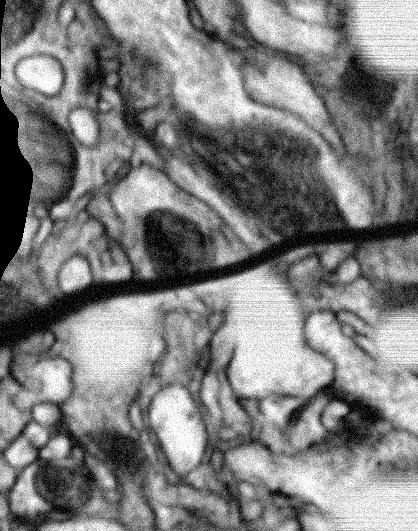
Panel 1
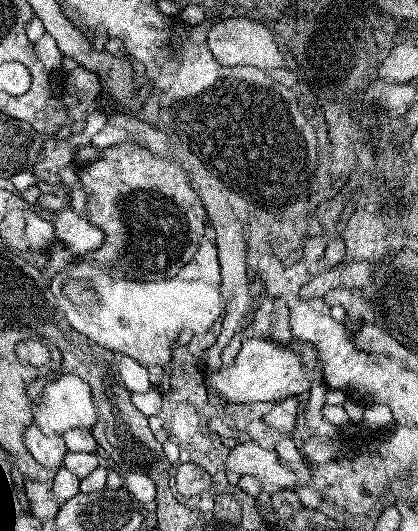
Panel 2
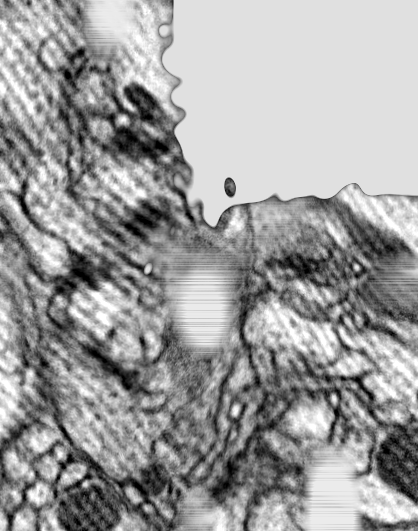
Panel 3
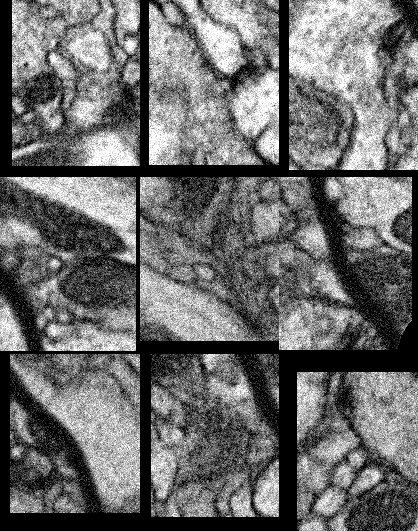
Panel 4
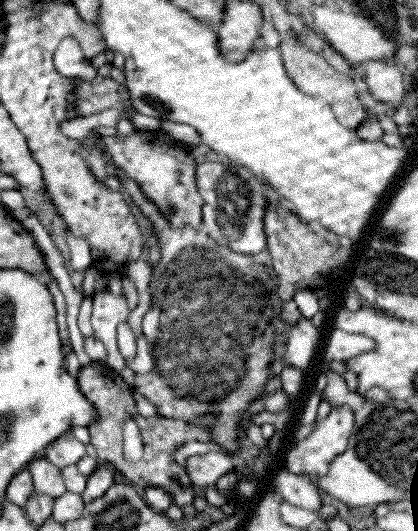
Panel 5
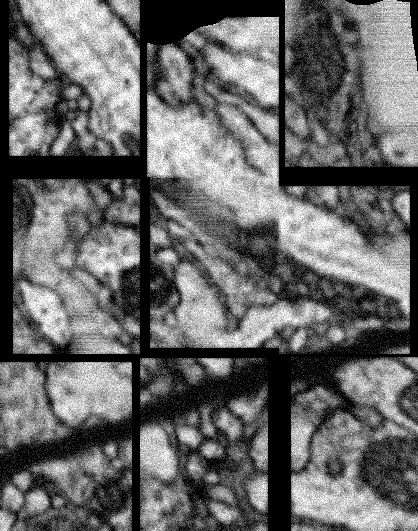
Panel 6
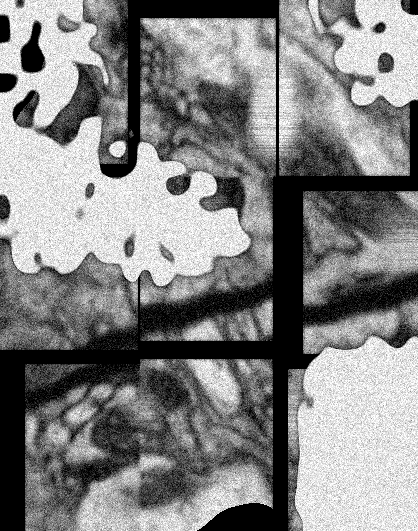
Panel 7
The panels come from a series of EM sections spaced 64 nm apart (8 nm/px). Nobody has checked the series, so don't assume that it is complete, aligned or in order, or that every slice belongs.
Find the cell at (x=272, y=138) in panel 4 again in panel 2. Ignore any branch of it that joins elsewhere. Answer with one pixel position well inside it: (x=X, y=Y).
(x=136, y=378)

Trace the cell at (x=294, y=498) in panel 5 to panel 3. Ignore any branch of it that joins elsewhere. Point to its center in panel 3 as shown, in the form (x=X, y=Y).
(x=295, y=482)

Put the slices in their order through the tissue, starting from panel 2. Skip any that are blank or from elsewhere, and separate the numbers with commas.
2, 1, 7, 6, 4, 3, 5

